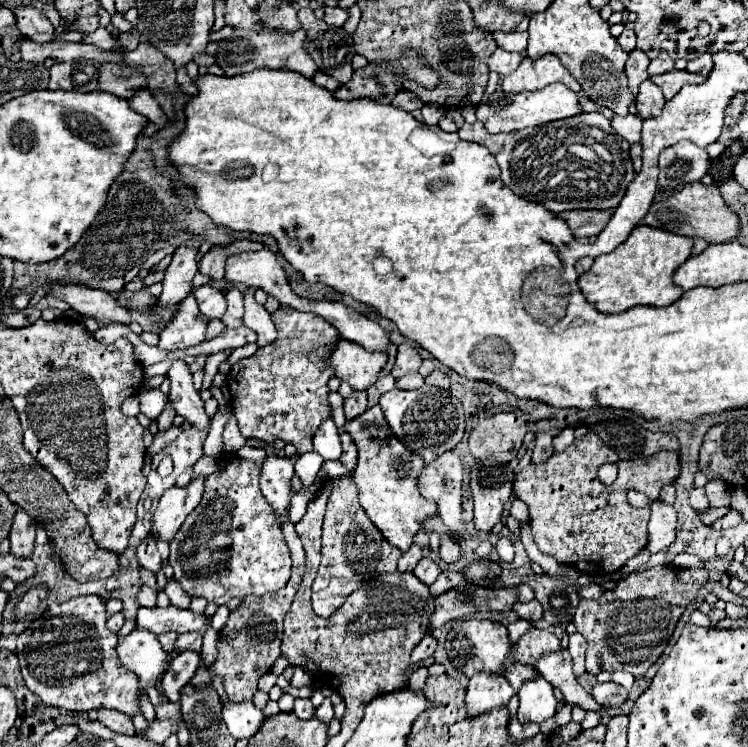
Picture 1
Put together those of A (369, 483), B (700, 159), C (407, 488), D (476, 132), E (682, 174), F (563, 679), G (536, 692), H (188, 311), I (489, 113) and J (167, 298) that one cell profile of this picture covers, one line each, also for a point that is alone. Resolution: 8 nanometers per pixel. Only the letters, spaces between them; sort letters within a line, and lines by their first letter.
A C
B E
D
F
G
H
I
J

